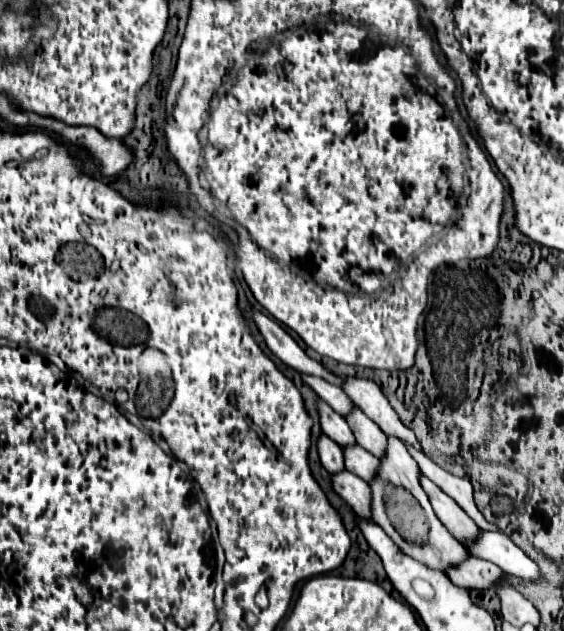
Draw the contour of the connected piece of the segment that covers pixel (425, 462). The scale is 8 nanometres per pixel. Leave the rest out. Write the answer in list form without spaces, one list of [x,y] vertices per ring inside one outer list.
[[[405,442],[405,446],[407,446],[409,454],[415,458],[415,462],[419,464],[421,472],[423,472],[425,476],[429,476],[429,480],[433,480],[439,488],[443,488],[453,500],[457,500],[457,504],[473,518],[473,522],[475,522],[481,530],[499,530],[497,526],[489,524],[489,522],[483,518],[483,514],[477,510],[477,506],[475,506],[475,502],[473,502],[473,486],[471,486],[471,482],[469,482],[467,478],[457,478],[457,476],[453,476],[451,472],[443,470],[443,468],[437,466],[425,452],[417,450],[413,444]]]

